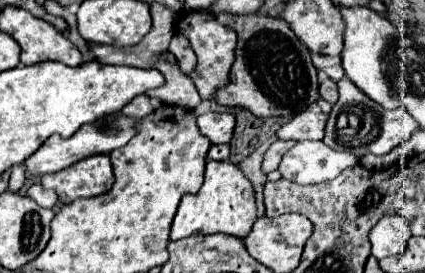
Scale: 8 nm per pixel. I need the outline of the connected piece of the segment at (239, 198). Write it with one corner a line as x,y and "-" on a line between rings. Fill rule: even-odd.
207,162
205,182
195,196
183,196
177,216
171,228
171,240
181,240
191,234
231,234
237,238
249,236
255,220
257,220
257,204
251,182
245,174
231,162

